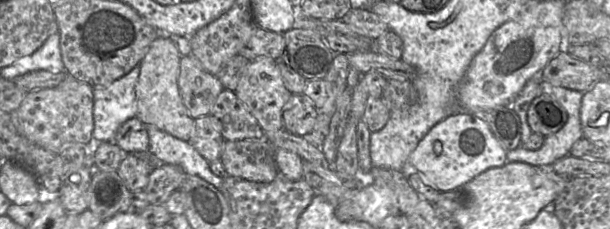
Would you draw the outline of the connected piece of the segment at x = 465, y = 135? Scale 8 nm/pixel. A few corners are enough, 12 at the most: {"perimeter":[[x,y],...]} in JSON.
{"perimeter":[[481,113],[428,131],[408,163],[440,192],[507,163]]}

